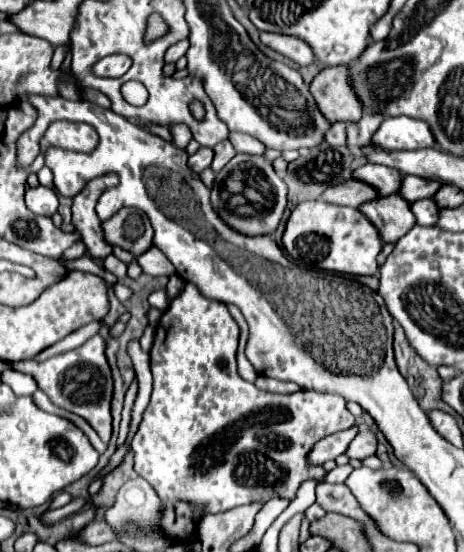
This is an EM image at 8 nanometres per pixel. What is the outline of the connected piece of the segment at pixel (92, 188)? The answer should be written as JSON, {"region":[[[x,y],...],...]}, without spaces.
{"region":[[[116,173],[96,177],[86,185],[84,191],[80,191],[72,199],[72,225],[82,235],[82,241],[86,243],[88,253],[98,259],[106,259],[112,253],[112,247],[104,241],[100,219],[94,211],[94,205],[98,201],[98,195],[102,195],[102,191],[108,187],[116,187],[116,183],[118,183]]]}

